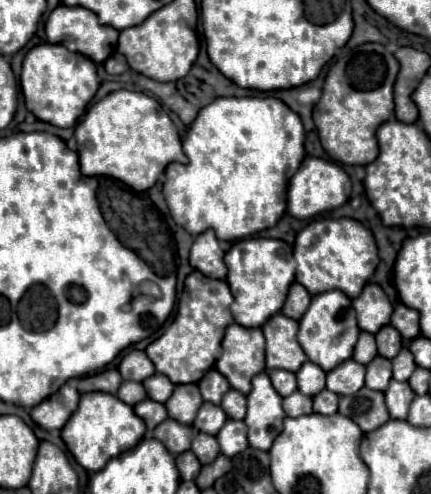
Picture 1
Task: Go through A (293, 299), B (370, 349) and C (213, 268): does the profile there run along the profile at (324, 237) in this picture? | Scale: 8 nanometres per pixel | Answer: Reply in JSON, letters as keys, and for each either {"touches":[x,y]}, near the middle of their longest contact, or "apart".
{"A":{"touches":[304,287]},"B":"apart","C":"apart"}

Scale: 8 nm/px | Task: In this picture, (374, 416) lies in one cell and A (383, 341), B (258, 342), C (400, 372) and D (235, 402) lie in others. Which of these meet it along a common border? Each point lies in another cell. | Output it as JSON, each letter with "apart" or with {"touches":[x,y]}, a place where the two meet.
{"A":"apart","B":"apart","C":"apart","D":"apart"}

